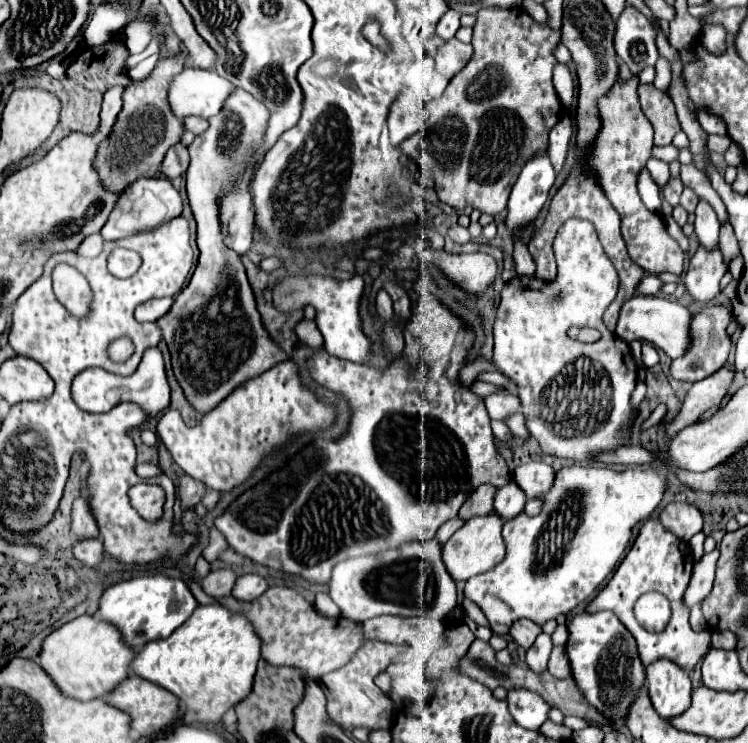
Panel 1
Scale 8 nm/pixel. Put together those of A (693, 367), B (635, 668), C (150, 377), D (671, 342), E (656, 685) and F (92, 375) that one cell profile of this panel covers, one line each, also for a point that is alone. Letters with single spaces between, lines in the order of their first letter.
A
B
C F
D
E

